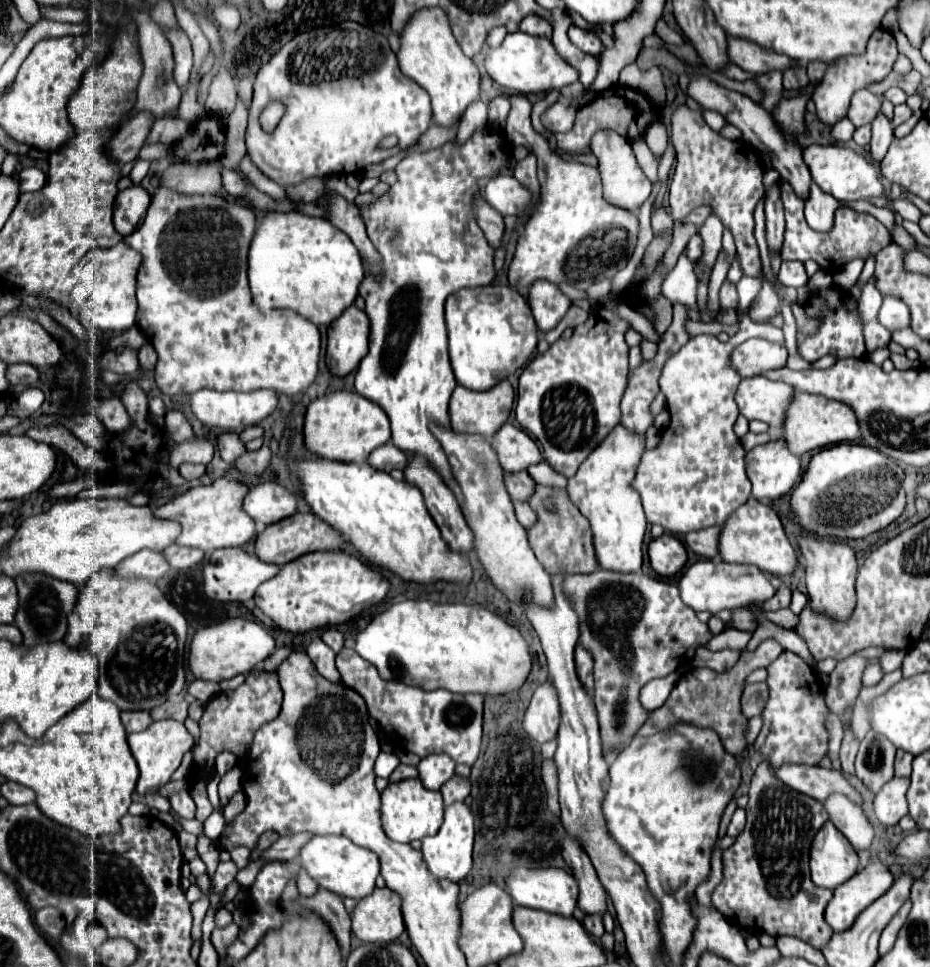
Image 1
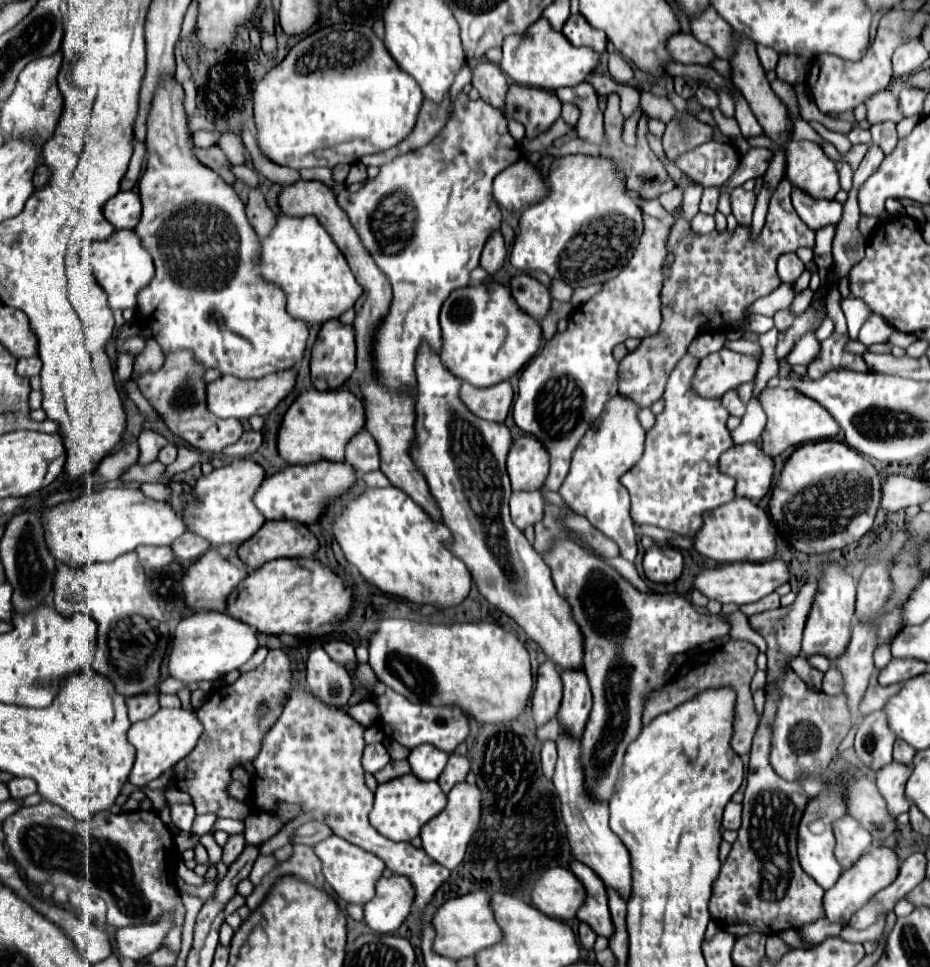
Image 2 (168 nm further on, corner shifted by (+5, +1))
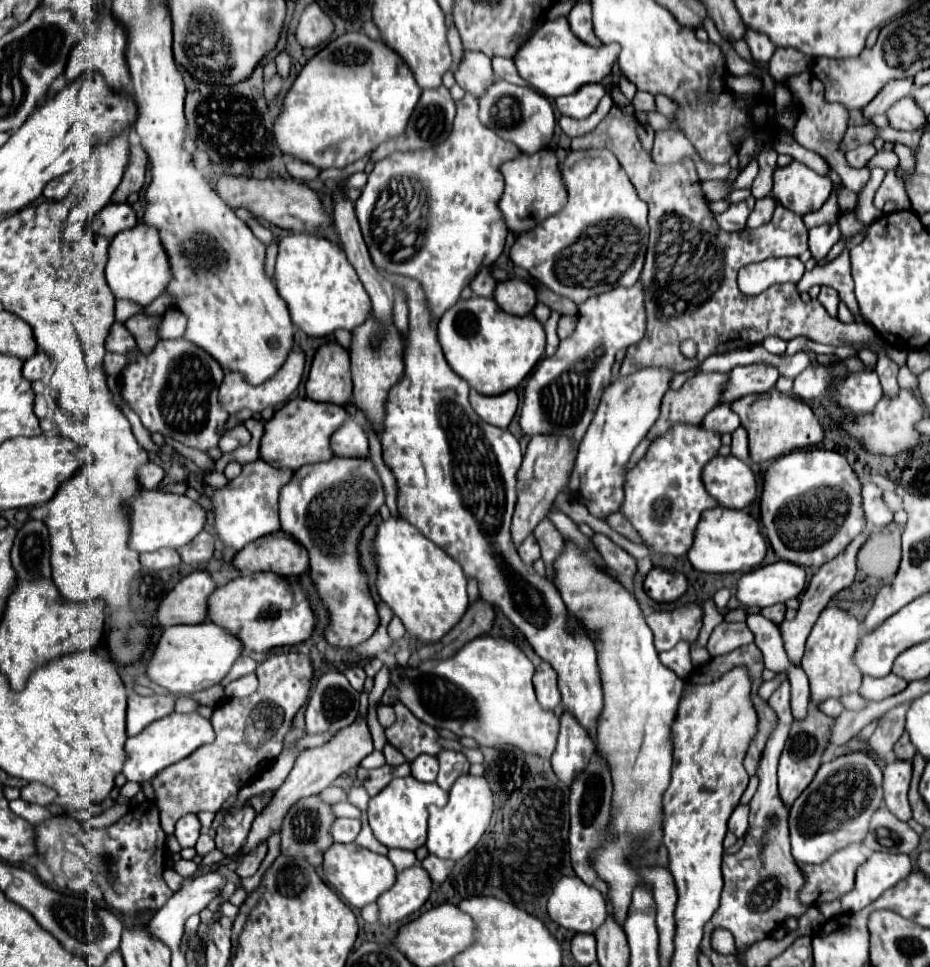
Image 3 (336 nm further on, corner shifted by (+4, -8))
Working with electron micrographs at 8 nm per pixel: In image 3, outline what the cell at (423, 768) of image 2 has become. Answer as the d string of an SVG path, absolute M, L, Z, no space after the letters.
M420 754L414 762L410 762L412 766L412 776L420 782L434 782L436 774L438 774L438 760L436 756L430 754Z

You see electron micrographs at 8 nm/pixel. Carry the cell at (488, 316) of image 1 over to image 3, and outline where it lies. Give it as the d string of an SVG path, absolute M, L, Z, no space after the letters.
M476 296L468 300L458 300L450 310L442 314L438 322L438 338L452 370L482 394L498 394L516 388L544 356L544 344L546 344L544 326L532 314L524 316L522 320L520 316L506 314L492 298L476 298Z

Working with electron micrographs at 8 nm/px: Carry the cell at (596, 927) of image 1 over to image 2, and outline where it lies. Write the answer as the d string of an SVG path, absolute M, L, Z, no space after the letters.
M581 923L579 925L579 941L581 941L581 945L585 947L585 949L593 949L593 945L595 945L595 933L593 933L593 929L587 925L587 923Z

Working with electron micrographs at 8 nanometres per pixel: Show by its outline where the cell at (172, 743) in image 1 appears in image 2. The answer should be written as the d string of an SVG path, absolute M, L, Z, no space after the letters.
M159 709L151 719L131 725L131 729L127 731L127 739L137 749L137 755L133 771L129 775L129 783L135 787L145 787L149 781L157 779L161 773L165 773L169 767L173 767L193 751L201 733L203 727L197 715L183 709Z

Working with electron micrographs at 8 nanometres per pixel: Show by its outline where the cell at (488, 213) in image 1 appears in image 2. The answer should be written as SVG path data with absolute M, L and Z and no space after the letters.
M493 231L485 243L485 249L483 249L483 255L481 255L481 267L493 275L497 269L501 269L503 261L505 261L505 243L503 243L503 235L501 231Z

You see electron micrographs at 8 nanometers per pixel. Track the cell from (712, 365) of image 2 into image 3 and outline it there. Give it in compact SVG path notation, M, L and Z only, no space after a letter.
M696 374L680 390L668 390L662 398L660 416L650 428L648 438L656 440L674 424L700 424L702 416L718 406L722 386L728 374Z

